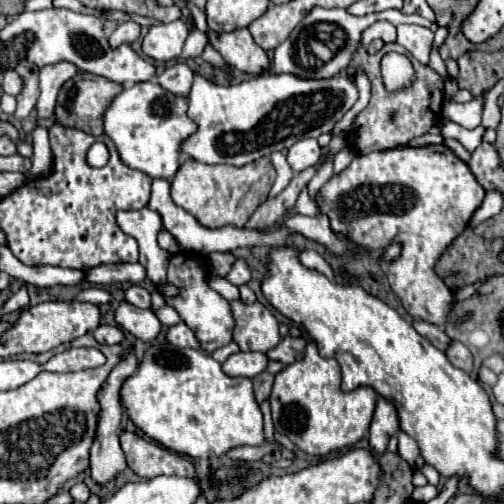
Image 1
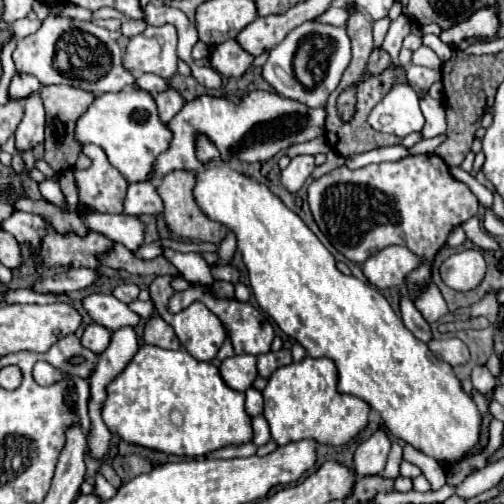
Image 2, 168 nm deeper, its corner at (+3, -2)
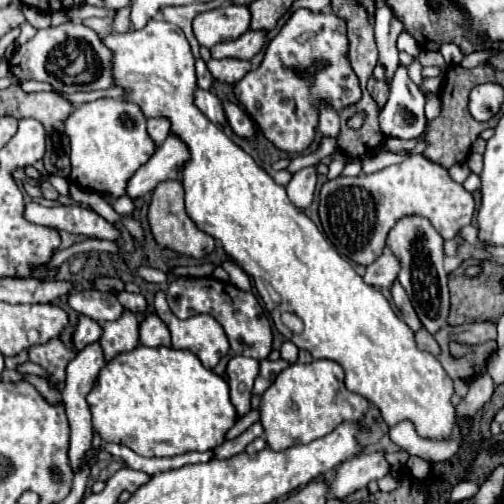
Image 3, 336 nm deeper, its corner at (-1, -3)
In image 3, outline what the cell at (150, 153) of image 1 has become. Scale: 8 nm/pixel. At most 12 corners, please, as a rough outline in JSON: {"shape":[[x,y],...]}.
{"shape":[[76,107],[70,181],[124,195],[154,153],[140,107]]}

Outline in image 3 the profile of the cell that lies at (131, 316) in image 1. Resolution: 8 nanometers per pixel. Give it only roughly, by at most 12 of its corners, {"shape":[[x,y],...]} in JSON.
{"shape":[[96,289],[68,295],[68,305],[100,325],[122,315],[112,293]]}

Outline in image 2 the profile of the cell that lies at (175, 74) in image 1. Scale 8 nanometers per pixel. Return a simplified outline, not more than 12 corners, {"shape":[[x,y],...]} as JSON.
{"shape":[[168,88],[156,94],[162,122],[170,122],[184,106],[182,92]]}

